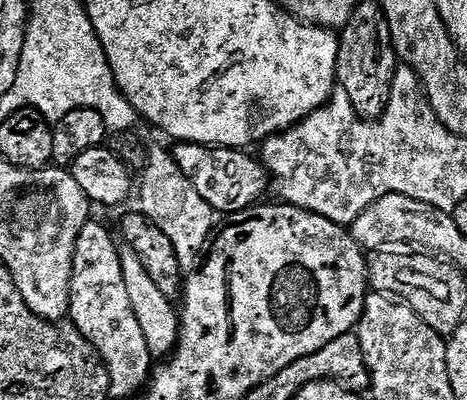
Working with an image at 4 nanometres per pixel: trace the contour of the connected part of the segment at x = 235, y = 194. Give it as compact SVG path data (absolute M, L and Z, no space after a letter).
M178 142L173 145L172 155L176 166L188 178L188 182L212 206L215 213L233 213L259 203L268 192L268 173L261 159L249 156L241 148L219 148L208 144Z

